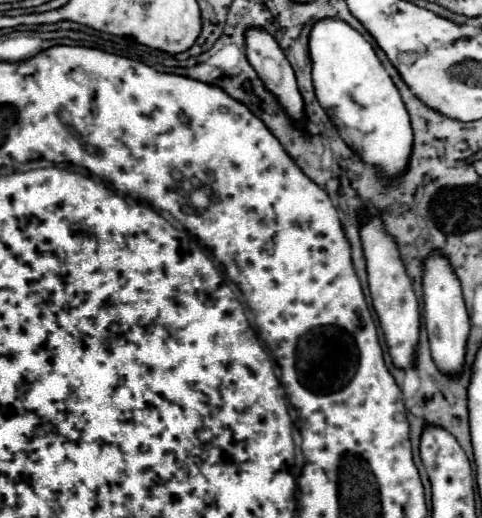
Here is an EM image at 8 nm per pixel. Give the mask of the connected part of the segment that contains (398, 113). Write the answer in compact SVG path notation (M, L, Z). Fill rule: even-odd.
M324 17L312 25L308 47L316 97L338 127L340 137L362 161L378 165L384 177L402 175L412 149L412 127L400 93L372 45L346 21Z

